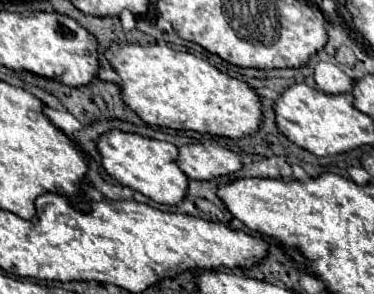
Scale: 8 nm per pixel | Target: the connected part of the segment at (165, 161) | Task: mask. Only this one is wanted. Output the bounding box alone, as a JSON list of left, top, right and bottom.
[99,131,189,205]

